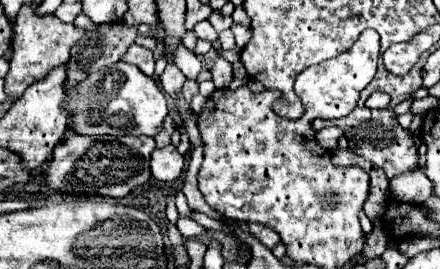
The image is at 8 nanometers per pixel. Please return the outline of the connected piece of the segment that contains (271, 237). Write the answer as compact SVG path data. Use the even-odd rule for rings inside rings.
M248 224L248 232L254 236L254 238L258 238L266 248L274 248L276 244L280 244L280 236L272 230L272 228L268 228L268 226L262 226L262 224Z

